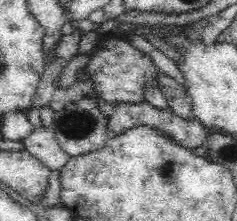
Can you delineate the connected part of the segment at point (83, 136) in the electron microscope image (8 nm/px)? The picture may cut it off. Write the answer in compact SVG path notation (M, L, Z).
M86 95L78 102L66 103L62 110L54 113L52 132L55 134L58 144L70 157L98 150L104 146L109 138L106 134L109 118L104 117L100 107L98 107L97 100L97 97Z

